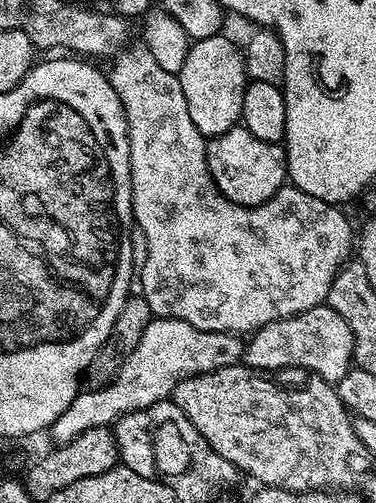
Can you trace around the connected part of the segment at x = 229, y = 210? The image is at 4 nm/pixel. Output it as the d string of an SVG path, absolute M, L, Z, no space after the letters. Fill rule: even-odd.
M144 44L126 45L112 59L112 62L113 67L107 70L107 77L123 104L123 112L129 129L129 167L131 168L131 188L133 189L133 220L140 237L141 234L145 237L145 263L142 266L140 263L139 266L139 282L141 278L139 294L140 297L147 300L153 317L183 320L187 324L207 332L227 332L228 334L245 336L250 332L262 330L267 324L278 322L281 318L290 318L299 312L307 312L307 308L322 305L328 299L329 289L335 280L335 276L341 271L342 266L350 261L355 250L355 226L352 226L345 219L345 214L341 211L344 209L340 205L331 202L315 200L315 196L307 196L307 192L303 192L292 184L280 186L266 202L258 206L240 206L231 200L227 200L227 196L223 196L223 192L219 192L219 188L207 168L207 160L205 159L207 139L204 134L199 132L199 128L195 128L195 123L191 120L191 112L187 112L187 96L183 96L180 77L164 69Z

